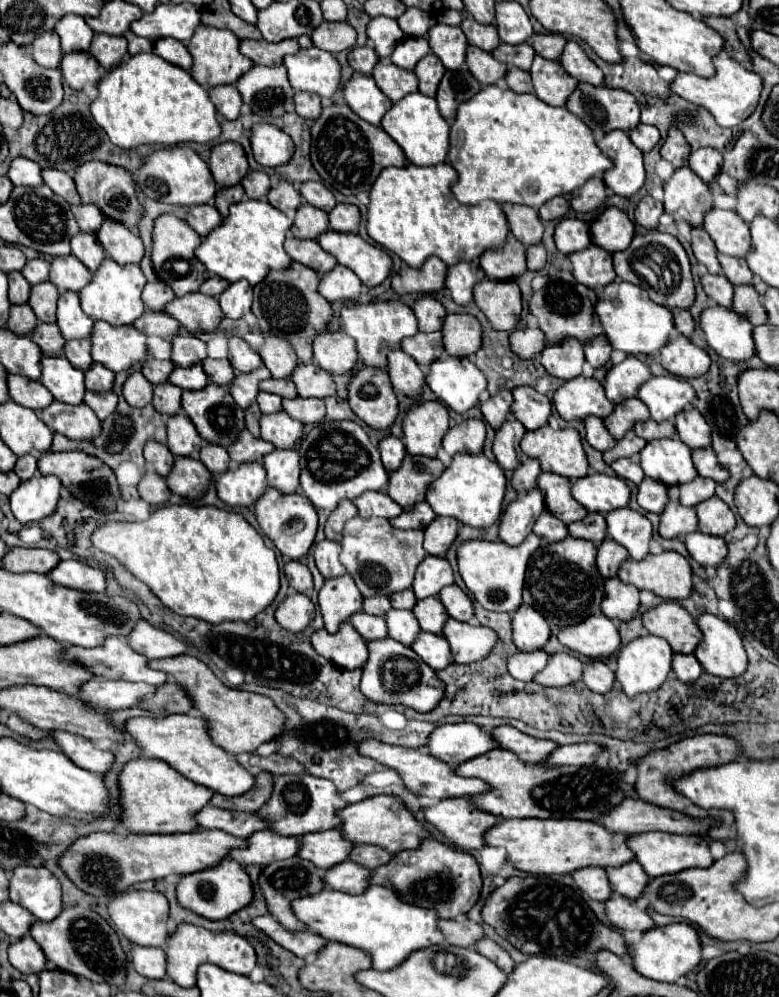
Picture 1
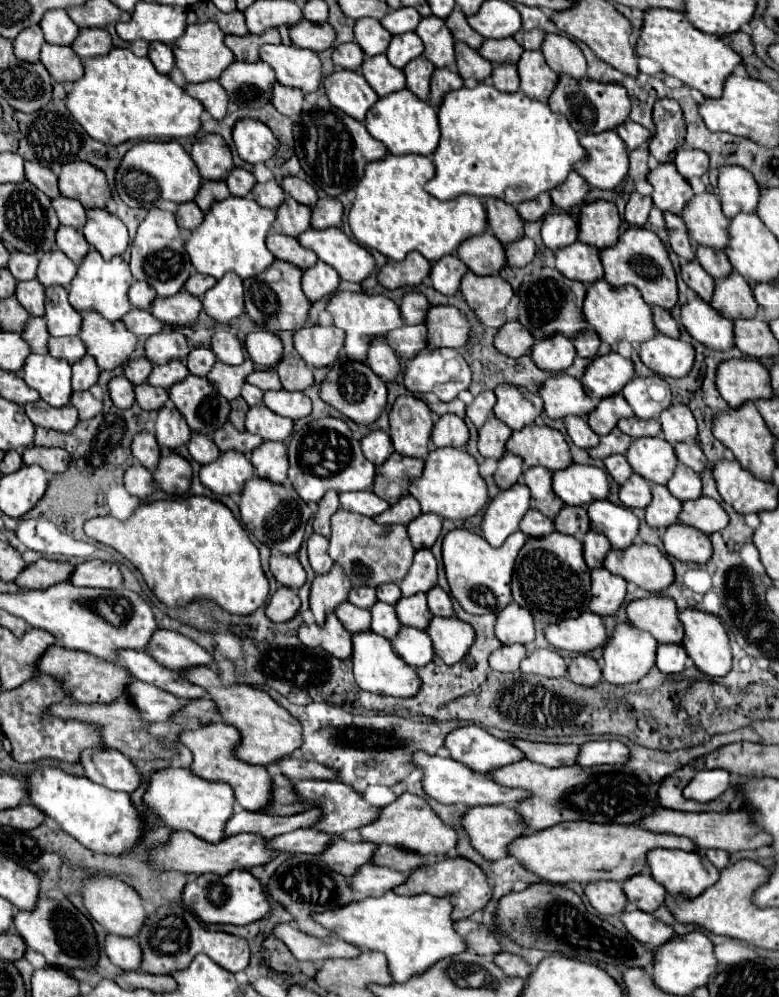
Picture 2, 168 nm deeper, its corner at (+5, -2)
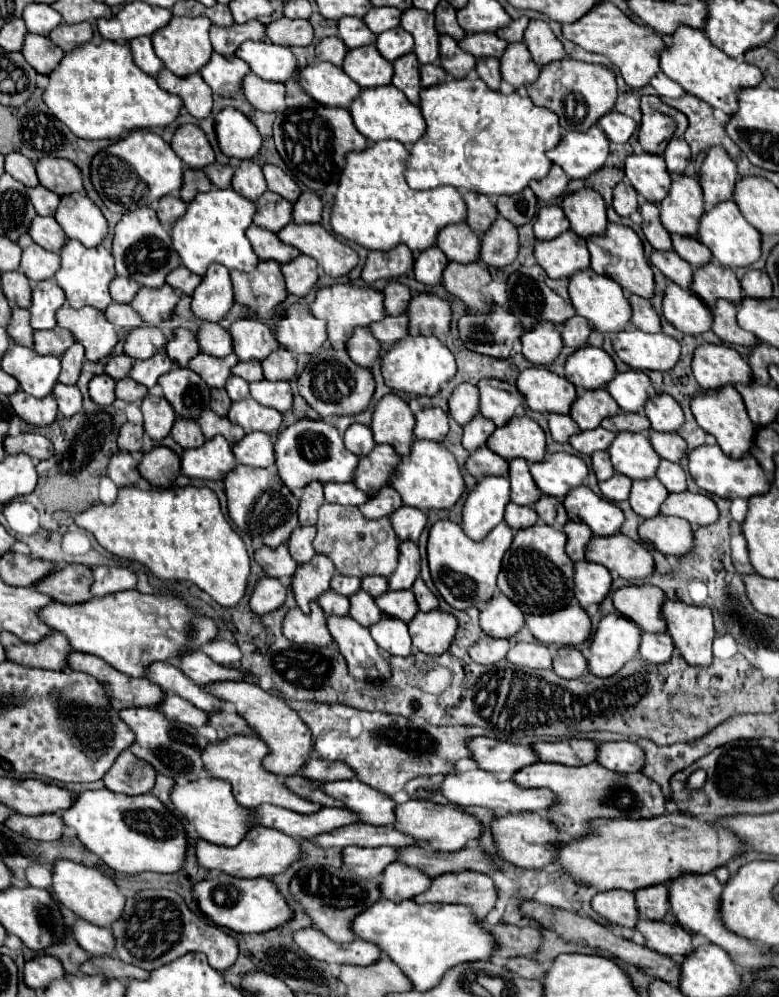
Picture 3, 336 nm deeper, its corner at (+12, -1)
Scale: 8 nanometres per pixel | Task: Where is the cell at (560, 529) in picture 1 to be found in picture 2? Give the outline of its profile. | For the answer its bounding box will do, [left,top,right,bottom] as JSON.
[519,510,555,538]

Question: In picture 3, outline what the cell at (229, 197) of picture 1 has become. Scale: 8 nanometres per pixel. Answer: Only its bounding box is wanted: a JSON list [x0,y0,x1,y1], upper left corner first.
[180,169,212,203]

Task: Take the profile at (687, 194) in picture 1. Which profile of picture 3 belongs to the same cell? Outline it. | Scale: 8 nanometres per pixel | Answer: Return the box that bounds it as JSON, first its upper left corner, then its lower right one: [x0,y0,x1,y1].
[626,155,672,203]

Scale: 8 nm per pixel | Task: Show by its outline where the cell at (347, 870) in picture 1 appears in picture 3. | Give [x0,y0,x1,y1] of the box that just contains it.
[378,861,430,901]

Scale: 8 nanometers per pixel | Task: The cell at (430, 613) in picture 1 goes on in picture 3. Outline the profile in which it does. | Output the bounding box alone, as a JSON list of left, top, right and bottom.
[376,591,420,623]

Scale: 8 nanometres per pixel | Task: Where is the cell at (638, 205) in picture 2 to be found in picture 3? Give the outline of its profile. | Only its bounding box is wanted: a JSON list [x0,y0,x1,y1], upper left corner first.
[614,183,638,217]

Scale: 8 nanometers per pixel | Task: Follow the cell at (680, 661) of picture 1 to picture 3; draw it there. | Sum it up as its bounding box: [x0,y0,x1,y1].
[640,633,674,665]

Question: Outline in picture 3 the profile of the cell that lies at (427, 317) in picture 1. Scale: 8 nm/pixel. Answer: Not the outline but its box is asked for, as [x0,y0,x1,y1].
[384,281,412,315]

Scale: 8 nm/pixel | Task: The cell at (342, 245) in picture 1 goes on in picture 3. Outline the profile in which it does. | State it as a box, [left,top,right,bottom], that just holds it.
[278,223,358,277]

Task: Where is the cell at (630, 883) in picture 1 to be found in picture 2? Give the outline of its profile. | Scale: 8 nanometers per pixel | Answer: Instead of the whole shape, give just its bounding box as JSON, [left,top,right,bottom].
[623,872,667,914]

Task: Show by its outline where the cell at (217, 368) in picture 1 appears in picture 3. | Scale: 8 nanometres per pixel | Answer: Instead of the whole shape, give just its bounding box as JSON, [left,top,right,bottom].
[166,329,200,367]

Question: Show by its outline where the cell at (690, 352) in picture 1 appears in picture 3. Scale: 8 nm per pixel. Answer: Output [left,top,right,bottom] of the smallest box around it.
[614,329,680,371]

